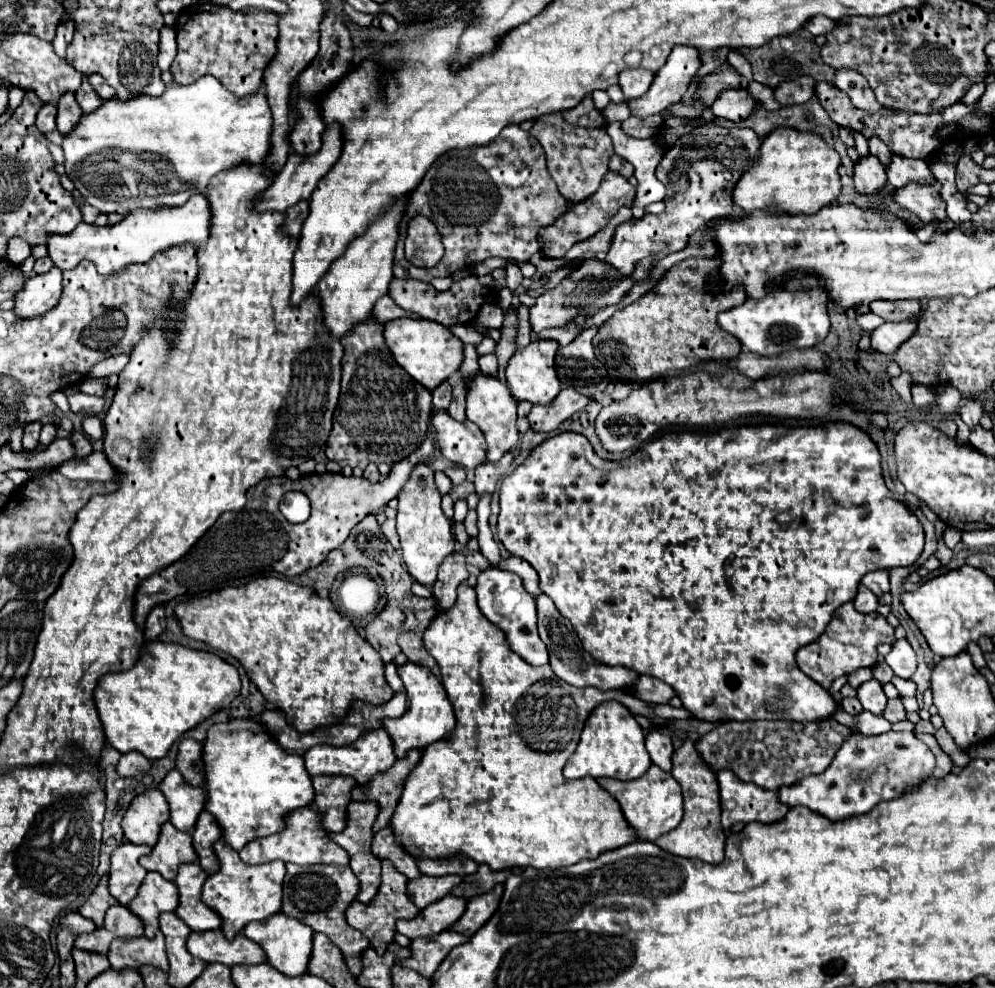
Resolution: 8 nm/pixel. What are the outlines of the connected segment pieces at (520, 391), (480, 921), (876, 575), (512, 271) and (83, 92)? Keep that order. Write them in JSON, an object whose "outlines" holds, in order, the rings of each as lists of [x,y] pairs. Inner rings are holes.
{"outlines":[[[[540,339],[540,341],[532,341],[528,347],[516,351],[510,357],[508,367],[506,367],[506,381],[508,381],[508,387],[510,387],[516,401],[530,401],[534,405],[548,405],[556,399],[556,395],[560,393],[560,381],[558,381],[556,367],[554,367],[556,349],[558,349],[556,341]]],[[[496,885],[492,891],[488,891],[484,895],[478,895],[478,897],[472,897],[466,905],[464,915],[450,929],[472,937],[496,911],[496,907],[500,903],[500,897],[502,897],[502,889],[504,889],[502,885]]],[[[880,569],[880,571],[872,571],[868,575],[862,577],[862,583],[876,595],[880,597],[882,593],[886,593],[890,589],[890,581],[888,581],[888,571]]],[[[508,263],[506,265],[506,285],[508,285],[508,289],[516,291],[520,287],[520,283],[522,283],[522,273],[520,273],[518,265],[516,263]]],[[[86,77],[82,79],[80,89],[76,91],[76,101],[78,101],[78,105],[84,109],[84,113],[94,113],[94,111],[102,105],[102,99],[100,99],[100,97],[96,95],[96,91],[90,87],[90,83],[88,83]]]]}

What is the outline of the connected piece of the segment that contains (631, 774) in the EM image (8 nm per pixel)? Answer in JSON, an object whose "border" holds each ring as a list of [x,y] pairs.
{"border":[[[606,701],[598,705],[590,717],[586,719],[580,743],[574,755],[564,765],[566,779],[582,779],[582,777],[612,777],[630,781],[644,775],[650,767],[650,755],[646,755],[644,747],[644,731],[636,723],[634,715],[618,701]]]}

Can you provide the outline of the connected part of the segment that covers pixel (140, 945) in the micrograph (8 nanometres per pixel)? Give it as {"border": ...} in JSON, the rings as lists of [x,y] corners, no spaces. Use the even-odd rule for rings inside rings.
{"border":[[[158,931],[154,939],[114,939],[108,951],[110,967],[116,971],[122,969],[140,969],[142,965],[152,965],[162,971],[168,971],[168,957],[164,951],[164,935]]]}

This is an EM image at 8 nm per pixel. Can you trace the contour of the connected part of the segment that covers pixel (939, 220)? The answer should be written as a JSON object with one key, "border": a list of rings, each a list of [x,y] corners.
{"border":[[[934,179],[932,185],[926,183],[908,183],[902,189],[894,189],[892,197],[912,211],[922,223],[936,223],[936,231],[948,231],[950,223],[946,217],[946,207],[940,195],[942,185]]]}

